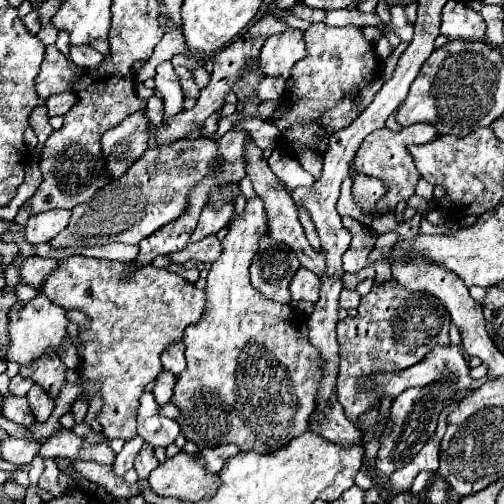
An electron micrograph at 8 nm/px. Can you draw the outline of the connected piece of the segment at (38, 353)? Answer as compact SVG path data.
M40 292L36 298L26 302L24 306L14 306L10 310L10 324L8 324L10 350L6 354L6 360L16 362L20 366L28 366L28 364L40 360L50 350L60 354L62 344L68 336L68 324L70 324L70 320L66 318L66 308L54 304L44 292Z

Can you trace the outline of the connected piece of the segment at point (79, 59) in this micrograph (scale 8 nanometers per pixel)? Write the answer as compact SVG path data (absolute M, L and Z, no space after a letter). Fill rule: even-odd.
M70 46L70 60L82 68L92 68L98 66L104 56L92 46Z

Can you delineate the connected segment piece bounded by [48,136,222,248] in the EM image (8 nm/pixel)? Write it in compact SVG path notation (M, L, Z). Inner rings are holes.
M208 138L178 140L168 146L148 148L120 178L108 182L90 202L72 208L70 224L52 238L50 248L66 246L106 246L112 242L138 244L188 210L190 190L222 164L216 142Z

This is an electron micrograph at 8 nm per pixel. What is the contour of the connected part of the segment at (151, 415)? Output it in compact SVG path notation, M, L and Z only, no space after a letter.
M144 392L139 401L137 434L142 436L148 444L152 444L154 448L158 448L158 446L166 448L168 444L174 442L180 428L178 428L176 420L164 417L160 414L159 409L153 393Z

